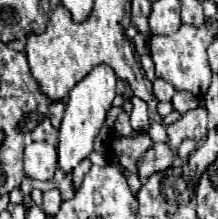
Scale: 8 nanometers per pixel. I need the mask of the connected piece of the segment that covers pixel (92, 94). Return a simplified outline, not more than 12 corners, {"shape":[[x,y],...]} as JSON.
{"shape":[[96,65],[68,95],[58,165],[92,151],[116,97],[116,73]]}

